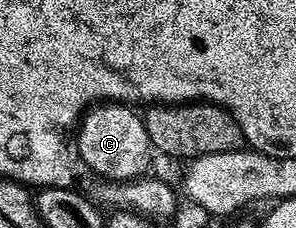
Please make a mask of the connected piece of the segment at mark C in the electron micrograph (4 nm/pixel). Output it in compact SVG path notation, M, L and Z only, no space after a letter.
M103 101L92 106L78 124L77 140L81 157L89 169L102 179L129 182L146 176L152 166L153 148L143 124L143 116L134 106L126 103Z

